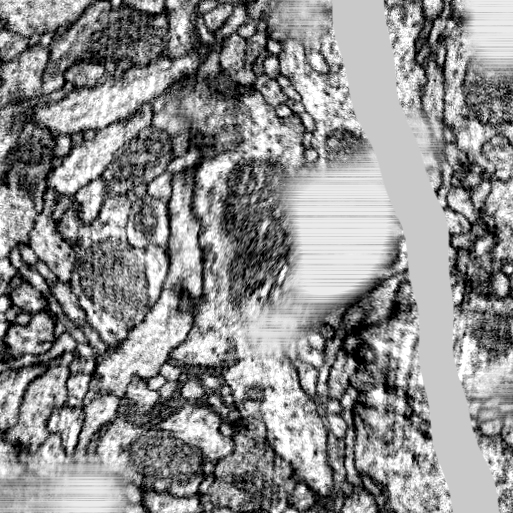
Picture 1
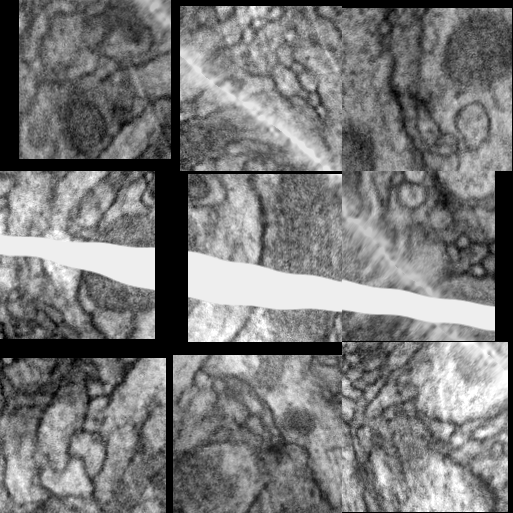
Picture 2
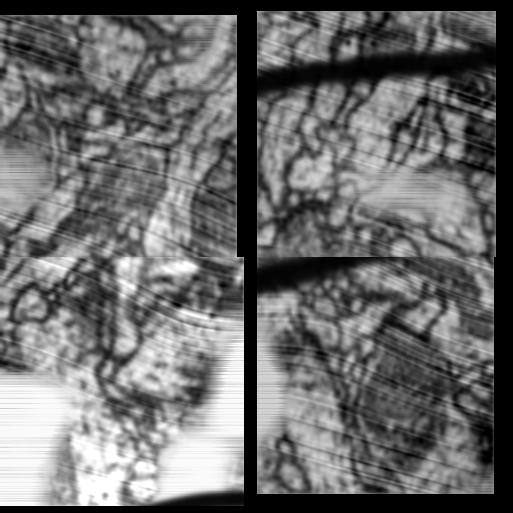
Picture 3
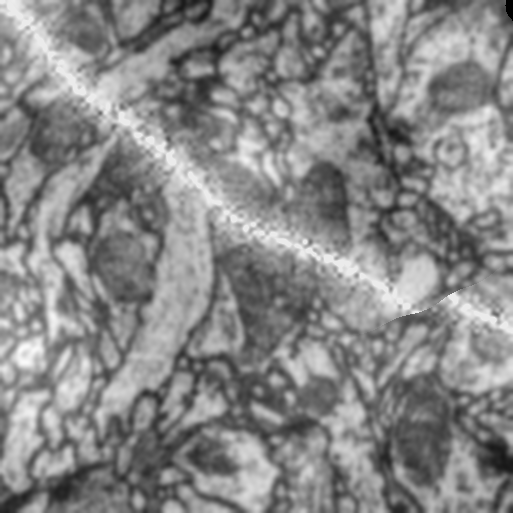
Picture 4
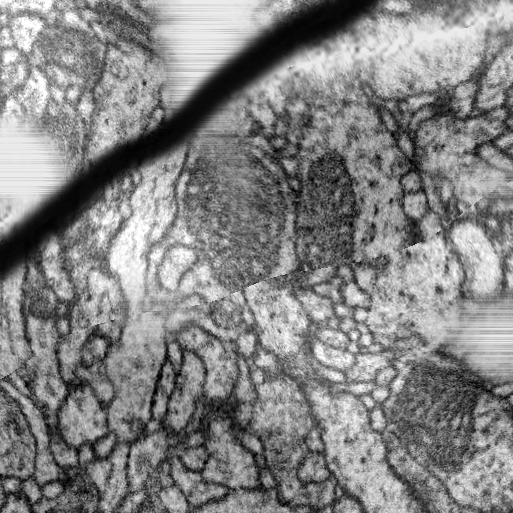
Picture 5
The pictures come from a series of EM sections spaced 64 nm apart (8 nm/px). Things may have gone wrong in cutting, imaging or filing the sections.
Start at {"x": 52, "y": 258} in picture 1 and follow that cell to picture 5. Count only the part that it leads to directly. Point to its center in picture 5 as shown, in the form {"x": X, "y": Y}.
{"x": 54, "y": 255}

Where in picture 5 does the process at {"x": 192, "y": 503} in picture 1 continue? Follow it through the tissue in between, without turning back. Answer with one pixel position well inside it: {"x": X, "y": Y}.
{"x": 198, "y": 493}

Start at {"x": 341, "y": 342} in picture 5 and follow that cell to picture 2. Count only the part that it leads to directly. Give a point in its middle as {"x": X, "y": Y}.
{"x": 344, "y": 387}

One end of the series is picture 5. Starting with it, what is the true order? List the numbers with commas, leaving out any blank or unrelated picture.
5, 3, 4, 2, 1

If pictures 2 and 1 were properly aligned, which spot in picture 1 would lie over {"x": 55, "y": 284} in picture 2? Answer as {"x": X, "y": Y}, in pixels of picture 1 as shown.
{"x": 50, "y": 273}

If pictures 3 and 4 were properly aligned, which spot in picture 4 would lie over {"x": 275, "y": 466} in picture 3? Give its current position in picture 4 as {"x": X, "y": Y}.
{"x": 324, "y": 497}

